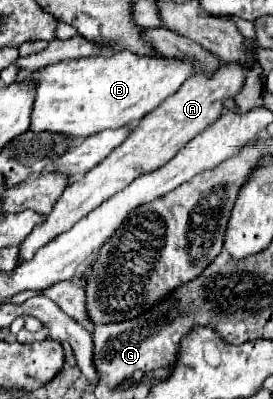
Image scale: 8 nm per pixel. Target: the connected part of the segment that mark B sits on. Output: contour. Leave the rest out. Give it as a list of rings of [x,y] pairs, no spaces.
[[[128,50],[114,52],[112,56],[90,56],[50,64],[32,74],[38,86],[30,130],[56,130],[72,140],[82,140],[106,128],[122,128],[158,108],[158,104],[162,104],[166,96],[172,96],[192,74],[194,64],[170,60],[162,54],[142,56]]]

